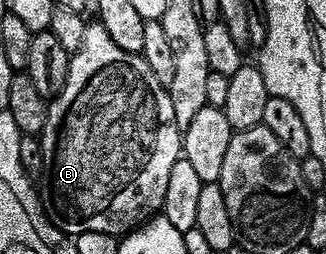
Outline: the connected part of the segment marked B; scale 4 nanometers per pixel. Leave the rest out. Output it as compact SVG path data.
M98 22L88 23L81 46L71 53L65 86L48 103L41 143L43 211L62 232L72 237L85 230L101 230L101 234L122 237L146 224L162 209L173 162L181 159L181 129L173 118L170 91L157 82L143 55L121 50Z

